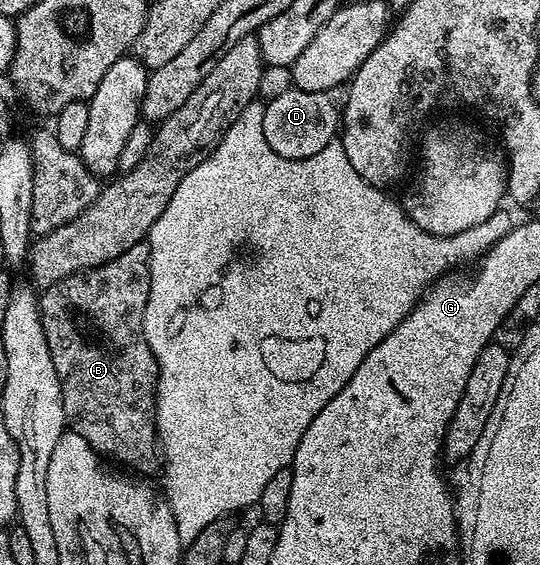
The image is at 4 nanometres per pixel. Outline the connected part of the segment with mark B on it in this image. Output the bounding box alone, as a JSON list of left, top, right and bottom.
[39,245,159,470]

